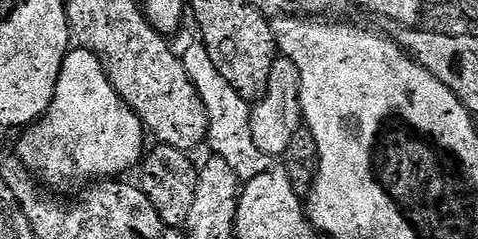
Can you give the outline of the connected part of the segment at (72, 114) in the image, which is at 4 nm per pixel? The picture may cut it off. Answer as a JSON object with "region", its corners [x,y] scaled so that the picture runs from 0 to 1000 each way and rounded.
{"region":[[[151,205],[140,222],[138,251],[130,276],[130,301],[121,326],[117,356],[117,389],[113,414],[100,439],[100,456],[88,477],[86,498],[77,515],[65,515],[61,531],[44,552],[46,586],[38,598],[33,644],[46,669],[46,686],[61,707],[98,787],[115,791],[113,782],[163,782],[169,766],[178,774],[195,770],[199,757],[230,757],[241,741],[255,741],[262,715],[272,715],[291,695],[299,678],[301,636],[308,628],[305,582],[310,586],[310,552],[297,523],[295,490],[285,477],[278,456],[251,406],[247,377],[238,368],[238,347],[230,335],[230,310],[222,301],[222,268],[213,264],[203,230],[195,230],[178,205]]]}

